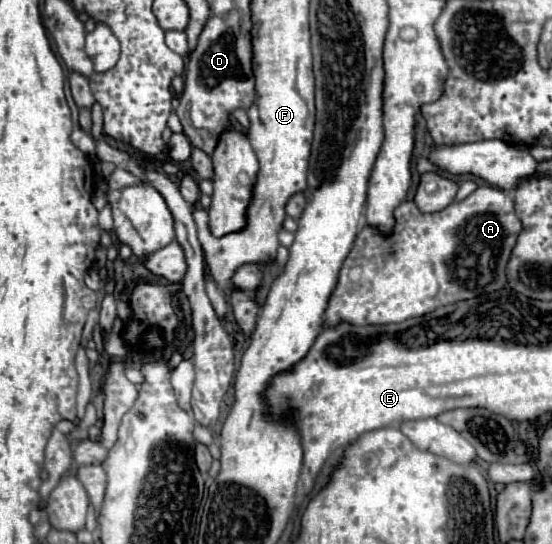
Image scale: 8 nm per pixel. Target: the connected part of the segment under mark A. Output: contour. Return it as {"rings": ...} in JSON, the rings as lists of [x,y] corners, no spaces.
{"rings":[[[482,186],[462,202],[452,202],[450,206],[434,214],[422,214],[420,210],[416,210],[416,204],[412,200],[406,200],[394,210],[394,218],[396,224],[386,236],[374,226],[364,226],[358,232],[354,248],[340,268],[336,288],[330,294],[324,326],[334,328],[340,322],[350,322],[356,326],[396,324],[408,318],[426,316],[440,306],[470,300],[504,288],[506,264],[522,230],[522,224],[514,212],[514,202],[506,196],[506,192]]]}

